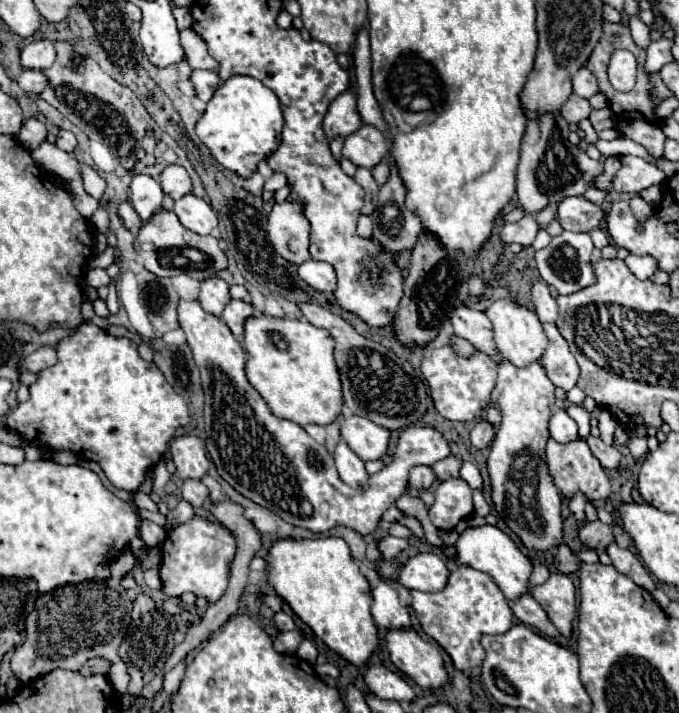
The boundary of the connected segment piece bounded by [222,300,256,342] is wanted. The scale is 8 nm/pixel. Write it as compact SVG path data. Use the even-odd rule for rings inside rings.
M232 300L230 306L226 306L226 310L222 312L222 320L228 324L228 328L232 330L232 334L242 342L244 340L244 322L256 316L256 310L252 304L242 302L242 300Z

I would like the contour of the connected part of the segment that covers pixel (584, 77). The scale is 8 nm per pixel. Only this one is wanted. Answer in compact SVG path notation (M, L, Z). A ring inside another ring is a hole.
M586 66L574 74L574 92L582 98L590 98L592 94L596 94L596 78Z

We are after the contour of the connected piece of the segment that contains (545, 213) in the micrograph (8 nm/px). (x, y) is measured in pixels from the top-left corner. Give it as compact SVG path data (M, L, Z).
M548 204L542 212L536 214L540 228L546 228L546 224L548 224L552 218L556 218L556 208L558 208L558 204Z

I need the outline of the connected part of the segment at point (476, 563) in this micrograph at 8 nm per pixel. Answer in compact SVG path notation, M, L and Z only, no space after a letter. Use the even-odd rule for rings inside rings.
M478 526L478 528L468 528L464 534L460 534L458 542L456 542L458 554L456 554L456 564L464 564L470 566L474 570L486 572L490 574L496 584L500 586L500 590L504 592L508 602L516 602L522 596L530 594L530 574L532 574L532 560L522 554L522 550L514 544L514 540L504 534L500 528L496 526Z

